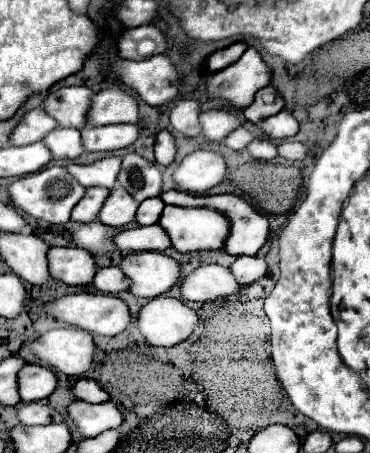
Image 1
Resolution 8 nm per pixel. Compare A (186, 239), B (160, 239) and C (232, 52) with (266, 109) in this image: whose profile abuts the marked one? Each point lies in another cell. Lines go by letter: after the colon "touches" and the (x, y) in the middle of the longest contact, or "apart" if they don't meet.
A: apart
B: apart
C: apart

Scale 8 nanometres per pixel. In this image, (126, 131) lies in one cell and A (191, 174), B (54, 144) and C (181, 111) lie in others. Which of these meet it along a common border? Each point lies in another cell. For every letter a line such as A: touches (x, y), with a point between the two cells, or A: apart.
A: apart
B: touches (82, 141)
C: apart

